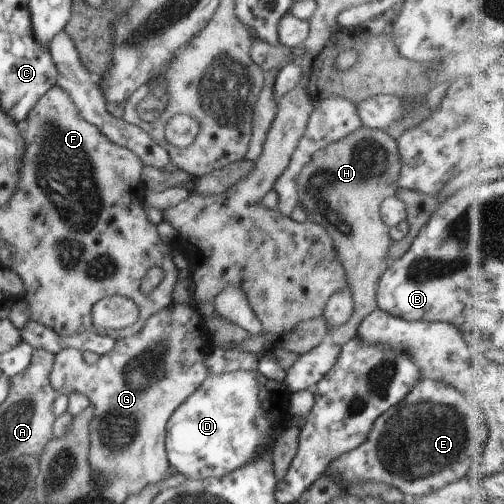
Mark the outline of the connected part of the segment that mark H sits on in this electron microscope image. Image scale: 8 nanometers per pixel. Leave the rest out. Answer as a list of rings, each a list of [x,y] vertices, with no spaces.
[[[358,128],[350,138],[342,138],[318,150],[296,180],[300,206],[307,211],[310,220],[320,224],[332,238],[352,292],[352,316],[338,330],[329,331],[328,339],[336,345],[342,346],[355,339],[360,322],[378,309],[377,283],[390,266],[388,250],[394,243],[379,211],[386,198],[396,195],[400,172],[397,140],[384,129]]]

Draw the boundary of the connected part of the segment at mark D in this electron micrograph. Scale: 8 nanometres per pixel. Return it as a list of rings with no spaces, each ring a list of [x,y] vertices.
[[[257,370],[209,375],[206,381],[174,410],[167,423],[165,448],[171,468],[188,480],[201,481],[206,478],[222,478],[242,466],[248,466],[260,456],[266,456],[272,463],[274,446],[268,444],[268,440],[272,438],[270,432],[286,426],[292,417],[289,410],[292,393],[284,382],[269,380]]]

